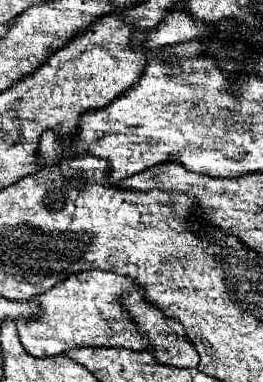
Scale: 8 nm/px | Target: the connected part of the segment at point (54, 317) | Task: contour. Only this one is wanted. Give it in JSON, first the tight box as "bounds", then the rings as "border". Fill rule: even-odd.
{"bounds":[17,270,151,358],"border":[[[89,270],[89,272],[79,272],[71,274],[67,280],[59,282],[53,286],[47,294],[37,296],[35,300],[41,304],[43,314],[37,320],[19,320],[17,330],[23,348],[37,358],[45,356],[57,356],[63,354],[69,348],[83,348],[83,346],[111,346],[111,348],[122,347],[135,351],[151,349],[149,343],[144,342],[144,338],[137,330],[137,324],[133,322],[133,316],[121,306],[119,298],[121,294],[137,288],[137,284],[131,278],[113,274],[113,272],[101,272],[101,270]]]}

